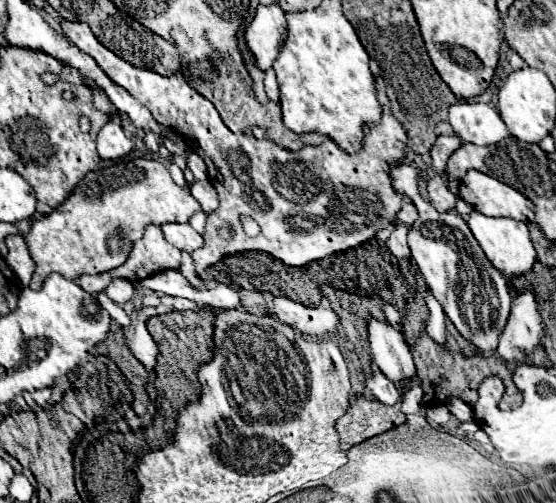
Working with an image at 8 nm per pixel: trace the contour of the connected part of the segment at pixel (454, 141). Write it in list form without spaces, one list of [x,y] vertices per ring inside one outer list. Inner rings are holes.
[[[438,136],[430,156],[432,156],[432,166],[436,172],[444,172],[446,170],[446,160],[450,158],[450,154],[462,144],[462,140],[458,136]]]

